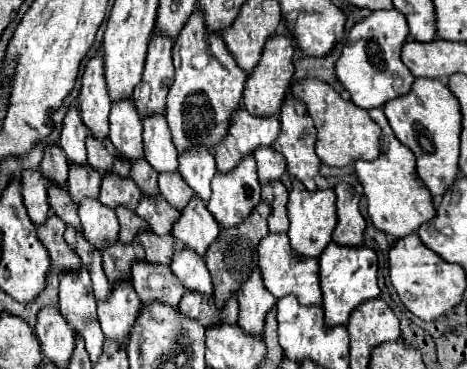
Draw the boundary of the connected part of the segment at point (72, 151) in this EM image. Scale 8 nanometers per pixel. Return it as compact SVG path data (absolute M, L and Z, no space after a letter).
M72 103L64 115L62 135L60 135L60 147L64 149L70 163L80 161L82 165L86 161L86 147L84 147L86 137L88 137L86 125L82 123L82 117L78 115L76 103Z

